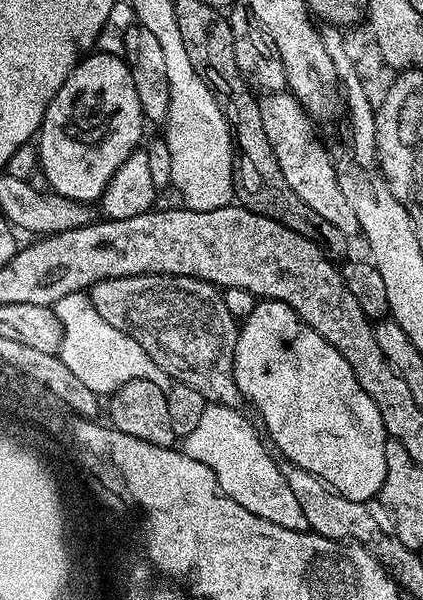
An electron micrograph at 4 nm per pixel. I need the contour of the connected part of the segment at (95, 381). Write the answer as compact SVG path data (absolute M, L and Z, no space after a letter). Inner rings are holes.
M86 292L67 293L67 297L54 303L52 308L61 322L59 354L63 365L67 365L67 369L71 369L71 373L75 373L75 377L79 377L79 381L83 381L83 385L87 385L87 389L91 389L98 397L112 396L113 392L127 385L127 381L136 379L151 381L164 388L170 386L169 374L155 365L151 357L147 357L139 341L108 323L98 313Z

